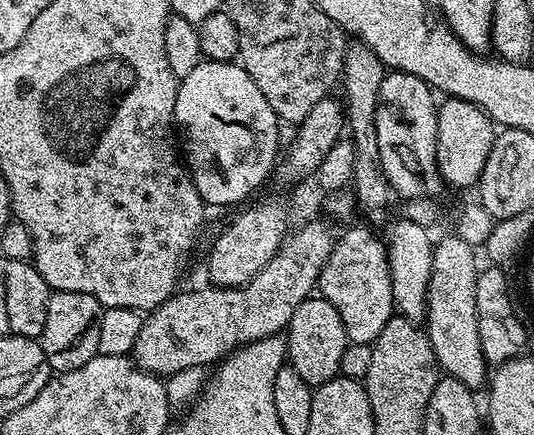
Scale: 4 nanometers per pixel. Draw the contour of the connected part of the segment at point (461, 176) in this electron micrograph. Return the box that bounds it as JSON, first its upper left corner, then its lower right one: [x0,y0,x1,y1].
[437,97,495,190]

